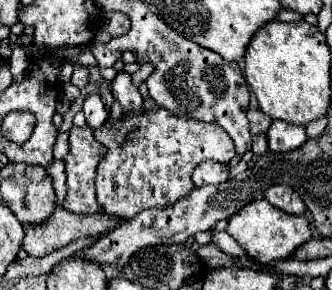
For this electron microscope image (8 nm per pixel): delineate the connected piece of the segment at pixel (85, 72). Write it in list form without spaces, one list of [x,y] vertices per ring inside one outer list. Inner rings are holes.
[[[73,63],[73,77],[71,77],[71,83],[79,89],[87,87],[89,85],[89,69],[79,65],[79,63]]]

